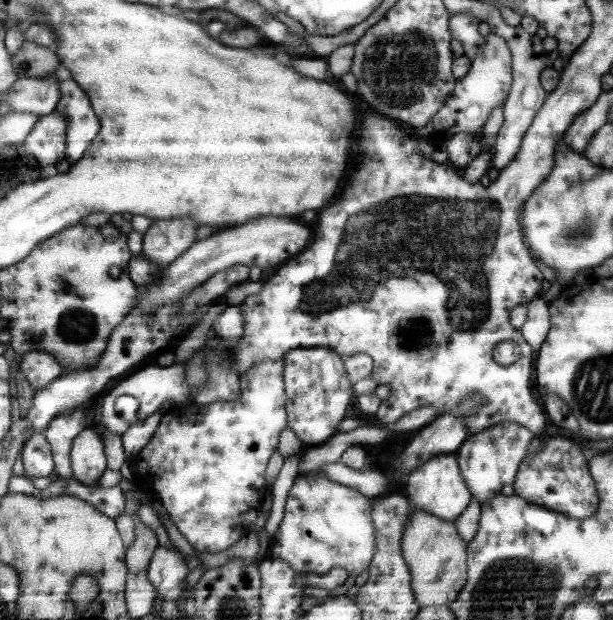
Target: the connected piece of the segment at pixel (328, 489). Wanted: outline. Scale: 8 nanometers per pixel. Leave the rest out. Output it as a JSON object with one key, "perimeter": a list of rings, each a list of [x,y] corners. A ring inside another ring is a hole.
{"perimeter":[[[322,472],[298,475],[288,494],[284,516],[274,533],[267,558],[285,561],[298,573],[326,575],[340,567],[347,572],[346,581],[338,588],[310,587],[304,597],[325,601],[345,595],[356,578],[366,571],[376,549],[375,524],[372,517],[374,500],[351,487],[328,479]]]}

